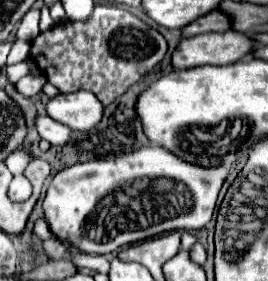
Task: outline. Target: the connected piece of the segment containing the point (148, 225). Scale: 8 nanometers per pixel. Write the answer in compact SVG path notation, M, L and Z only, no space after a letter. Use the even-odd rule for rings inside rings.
M150 145L114 159L78 163L56 173L46 191L44 213L54 235L68 239L78 251L106 255L116 253L124 245L132 245L136 241L144 241L168 231L202 229L212 217L220 187L222 173L218 167L200 167L194 163L186 163L172 151L166 151L160 145Z

